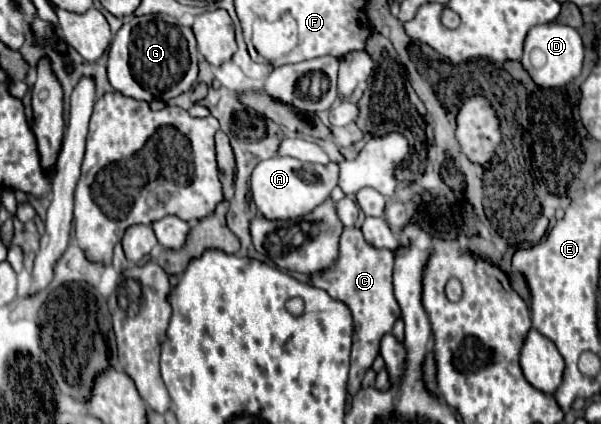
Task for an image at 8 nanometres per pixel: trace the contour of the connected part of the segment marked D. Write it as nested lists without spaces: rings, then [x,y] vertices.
[[[551,22],[551,24],[539,24],[529,30],[525,44],[523,44],[523,56],[521,64],[533,78],[533,82],[541,88],[557,88],[557,86],[567,86],[581,74],[583,66],[583,42],[581,36],[575,28]]]

